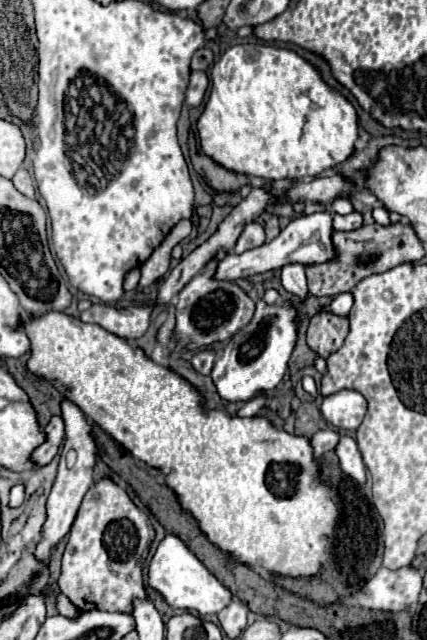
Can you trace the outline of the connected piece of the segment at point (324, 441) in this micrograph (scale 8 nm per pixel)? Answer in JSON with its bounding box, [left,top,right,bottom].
[309,430,339,458]

